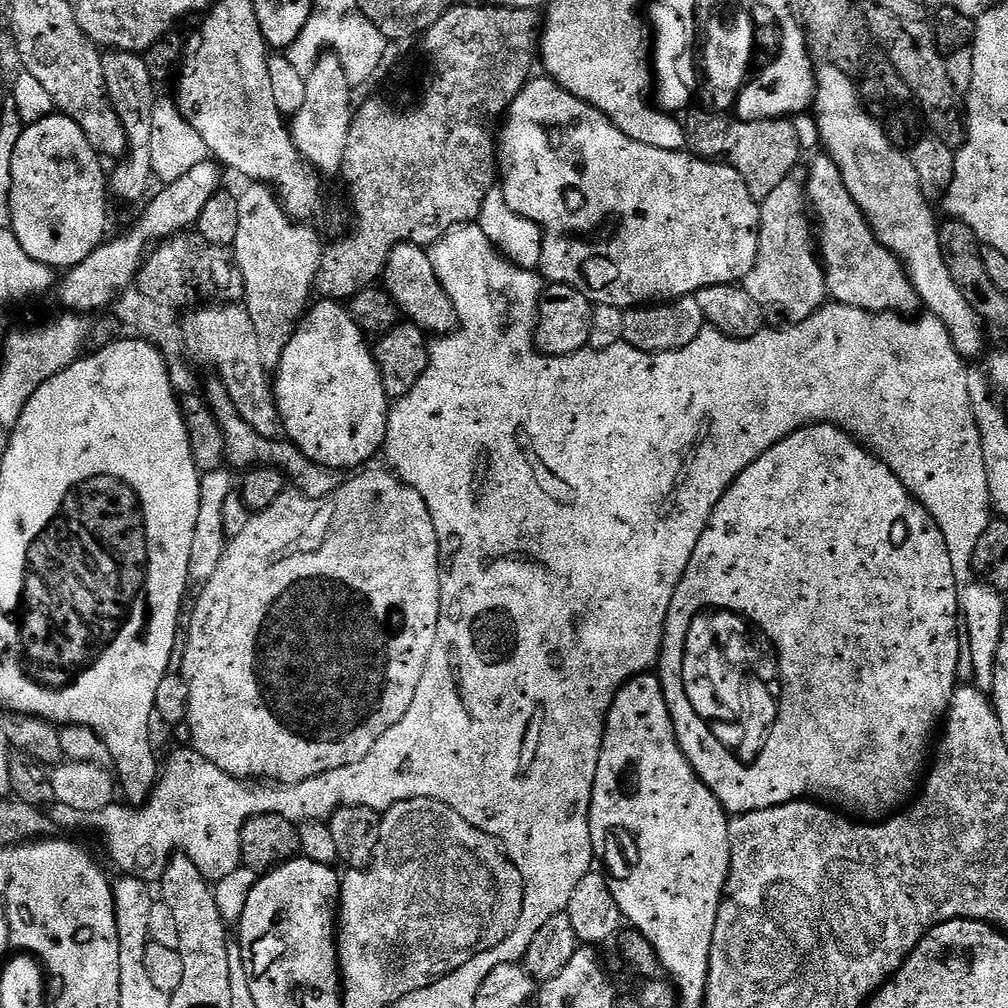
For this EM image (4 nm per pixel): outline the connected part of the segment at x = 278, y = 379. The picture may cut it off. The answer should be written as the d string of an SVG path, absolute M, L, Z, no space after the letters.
M327 298L319 302L321 304L317 308L315 305L296 327L296 333L290 338L280 364L274 370L276 408L280 411L283 435L302 450L306 458L314 458L314 462L327 468L359 469L364 466L359 464L366 463L375 452L383 449L388 433L390 401L384 392L373 349L364 345L364 331L354 322L347 307Z

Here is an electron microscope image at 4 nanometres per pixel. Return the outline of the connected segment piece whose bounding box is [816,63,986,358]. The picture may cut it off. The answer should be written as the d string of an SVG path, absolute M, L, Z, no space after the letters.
M821 63L819 67L816 72L816 132L824 143L823 151L838 166L842 182L846 182L846 190L850 190L854 202L858 202L878 242L882 242L886 250L893 252L903 262L914 290L920 295L921 305L946 326L958 354L965 358L978 355L986 345L984 323L978 318L974 306L970 306L964 291L954 282L954 278L950 278L946 258L940 252L940 224L932 213L933 205L922 194L918 171L909 153L893 144L884 127L870 115L864 101L860 99L860 89L853 77L832 64Z

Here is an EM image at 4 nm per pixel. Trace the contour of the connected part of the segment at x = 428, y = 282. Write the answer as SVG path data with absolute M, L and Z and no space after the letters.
M397 244L384 267L382 284L399 305L401 313L425 333L439 338L456 331L458 321L454 302L450 302L438 274L434 274L431 255L421 245Z

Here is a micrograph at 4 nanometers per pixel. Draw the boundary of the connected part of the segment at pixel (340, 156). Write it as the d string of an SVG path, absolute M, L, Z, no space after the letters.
M327 52L318 62L306 80L305 102L290 122L292 141L296 148L316 171L325 177L339 175L343 171L350 122L354 115L352 92L354 86L346 78L346 70L335 53Z

